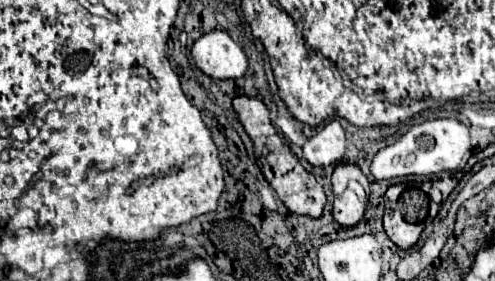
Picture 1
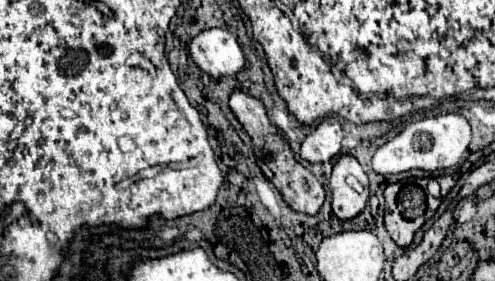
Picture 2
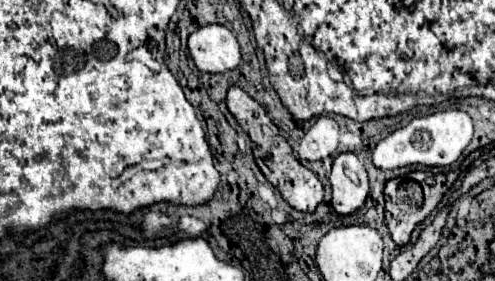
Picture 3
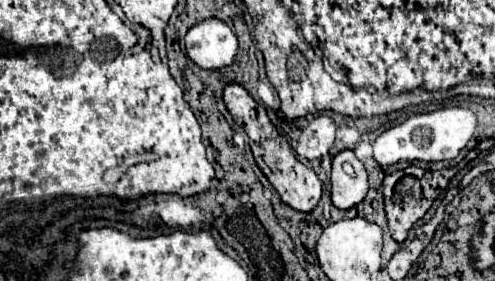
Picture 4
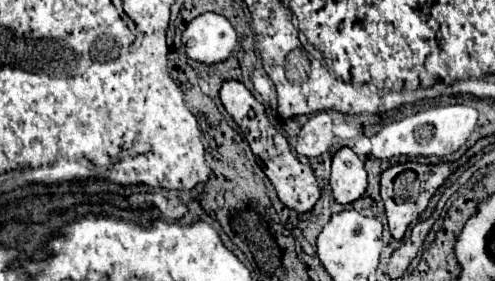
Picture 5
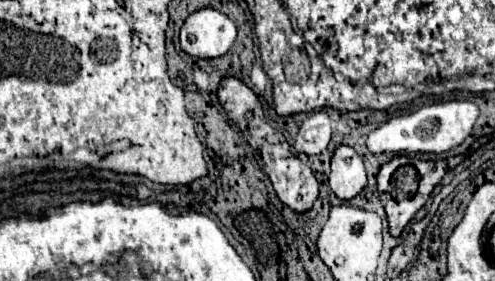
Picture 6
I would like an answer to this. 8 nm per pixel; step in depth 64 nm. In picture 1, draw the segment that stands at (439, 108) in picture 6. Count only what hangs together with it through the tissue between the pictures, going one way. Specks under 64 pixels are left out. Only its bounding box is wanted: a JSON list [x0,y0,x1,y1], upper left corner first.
[370,118,470,180]

